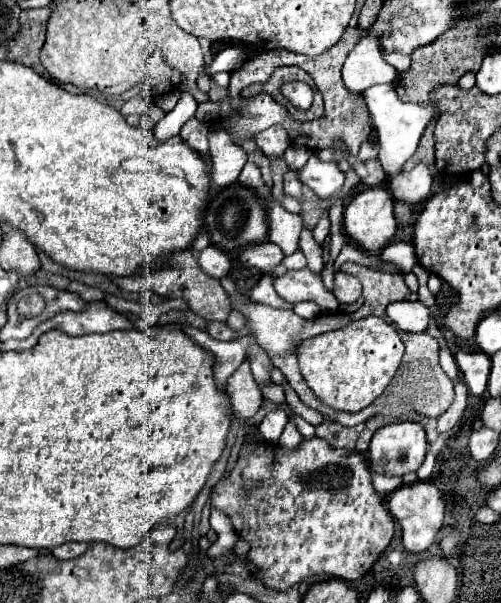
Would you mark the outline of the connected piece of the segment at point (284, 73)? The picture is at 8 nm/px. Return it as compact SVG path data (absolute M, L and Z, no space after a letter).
M280 66L280 68L276 68L276 70L272 72L270 80L268 80L268 86L272 86L272 90L274 90L276 94L280 94L278 90L282 88L282 84L286 84L286 82L294 82L294 80L306 82L306 84L314 90L314 84L312 84L310 76L308 76L302 68L298 68L298 66Z

